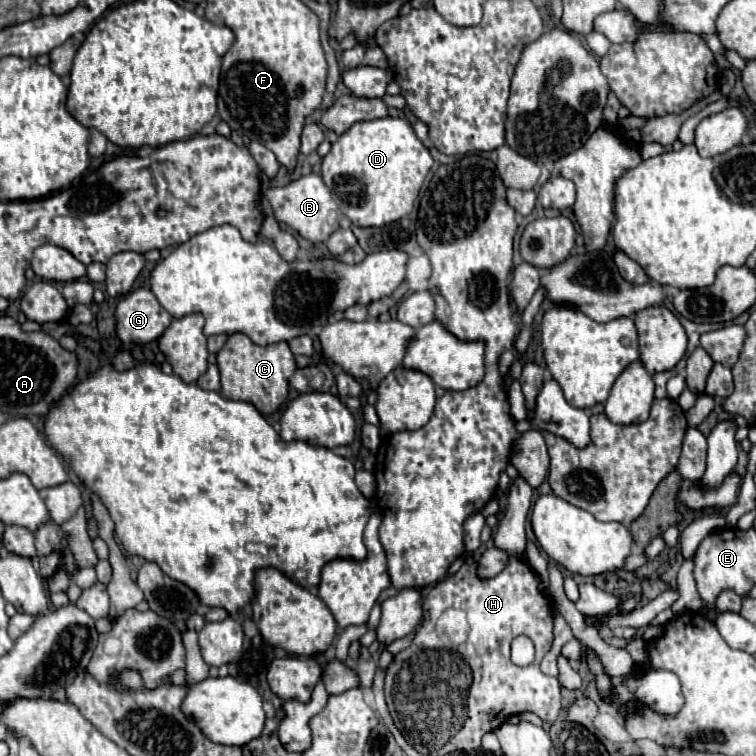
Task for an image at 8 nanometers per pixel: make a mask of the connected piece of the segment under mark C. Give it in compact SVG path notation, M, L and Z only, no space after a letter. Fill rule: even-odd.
M233 334L225 342L225 348L217 354L217 366L221 372L221 394L229 400L249 400L265 416L283 406L289 396L289 378L297 368L287 342L257 346L245 334Z

